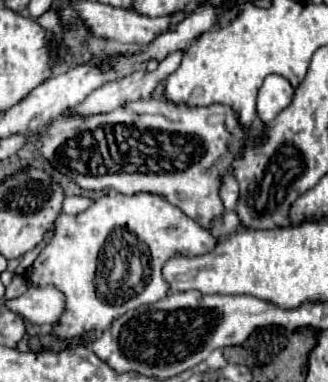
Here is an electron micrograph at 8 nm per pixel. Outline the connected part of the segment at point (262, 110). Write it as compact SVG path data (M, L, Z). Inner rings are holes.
M267 76L257 96L257 118L261 118L263 124L271 122L283 108L291 104L293 92L295 88L283 76Z

